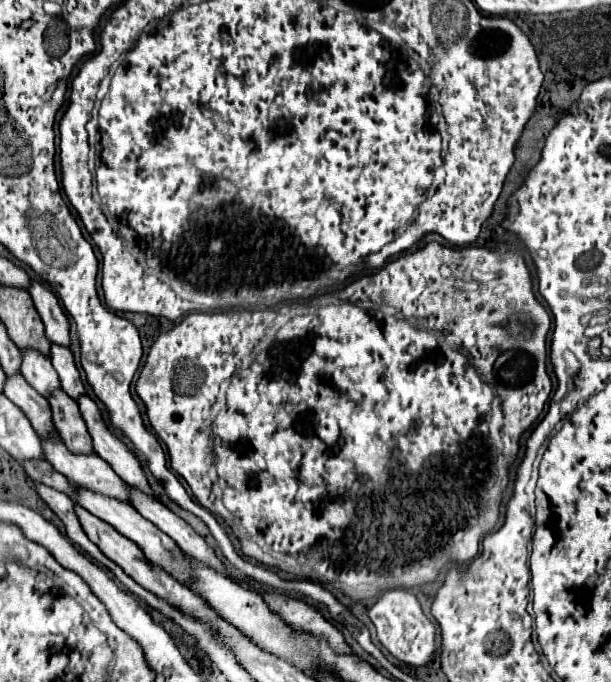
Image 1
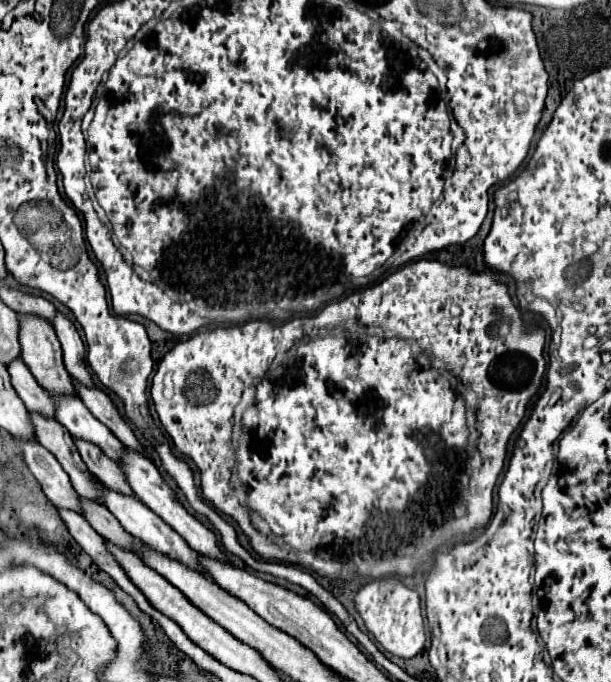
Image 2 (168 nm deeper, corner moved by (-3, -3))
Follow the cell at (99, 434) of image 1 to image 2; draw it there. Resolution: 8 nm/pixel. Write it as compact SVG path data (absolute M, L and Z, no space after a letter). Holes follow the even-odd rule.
M125 449L123 459L121 459L121 469L123 469L123 473L127 475L127 481L129 481L131 489L135 491L135 495L137 495L153 513L161 515L161 519L165 519L165 523L169 523L169 525L189 543L191 549L195 549L195 551L201 553L201 555L217 555L217 559L225 559L225 563L227 563L225 553L223 553L221 547L217 545L215 533L213 533L211 529L207 529L201 521L197 521L197 519L179 503L179 499L175 497L175 491L163 481L161 473L157 471L157 467L155 467L149 459L145 459L145 457L143 457L141 453L137 453L137 451Z

